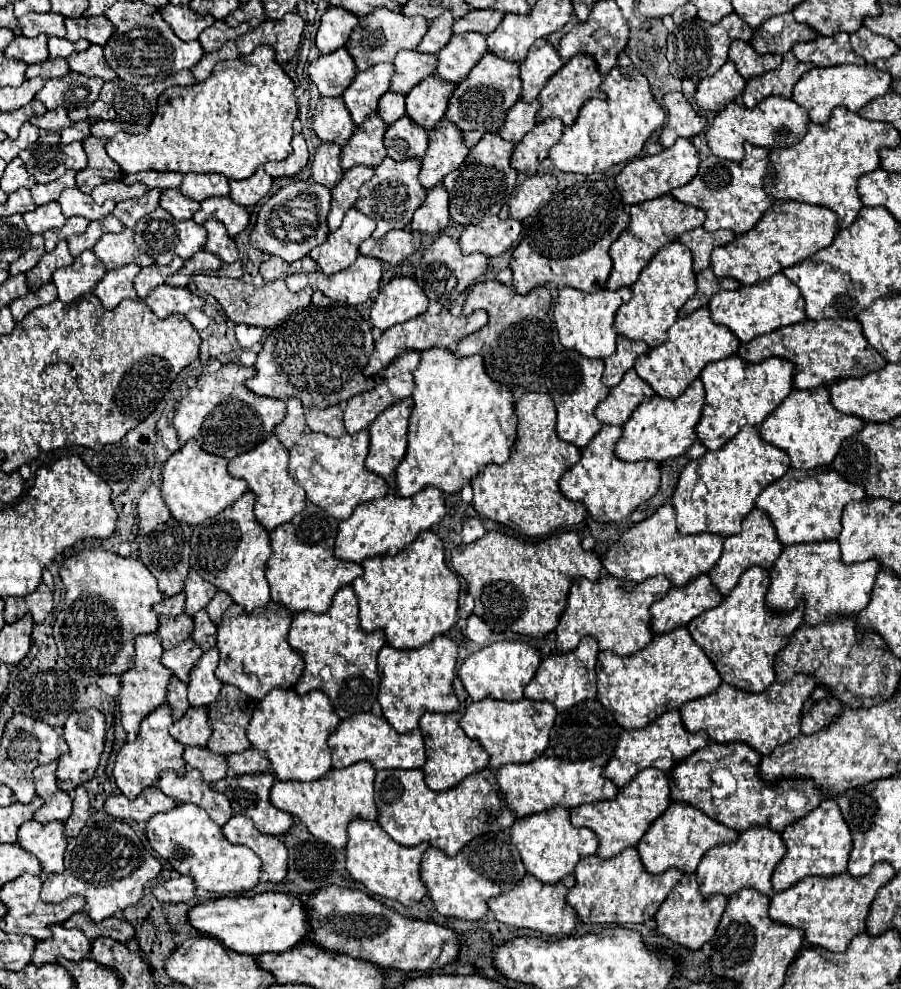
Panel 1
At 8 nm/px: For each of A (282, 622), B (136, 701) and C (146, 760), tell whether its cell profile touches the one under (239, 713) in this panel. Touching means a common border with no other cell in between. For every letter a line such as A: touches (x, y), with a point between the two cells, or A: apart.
A: touches (241, 691)
B: apart
C: apart

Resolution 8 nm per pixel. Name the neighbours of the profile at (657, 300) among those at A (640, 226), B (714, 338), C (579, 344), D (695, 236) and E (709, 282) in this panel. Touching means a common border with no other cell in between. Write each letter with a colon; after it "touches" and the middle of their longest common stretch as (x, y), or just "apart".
A: touches (650, 259)
B: touches (667, 336)
C: touches (618, 309)
D: touches (690, 253)
E: touches (694, 292)

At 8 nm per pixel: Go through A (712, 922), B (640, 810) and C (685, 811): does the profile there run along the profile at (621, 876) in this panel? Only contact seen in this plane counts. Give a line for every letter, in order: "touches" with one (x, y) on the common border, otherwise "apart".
A: touches (667, 895)
B: touches (616, 854)
C: touches (655, 873)

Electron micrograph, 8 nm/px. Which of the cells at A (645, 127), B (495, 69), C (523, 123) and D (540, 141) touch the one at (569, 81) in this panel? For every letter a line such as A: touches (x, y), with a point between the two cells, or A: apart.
A: touches (580, 108)
B: apart
C: touches (538, 110)
D: touches (554, 117)

